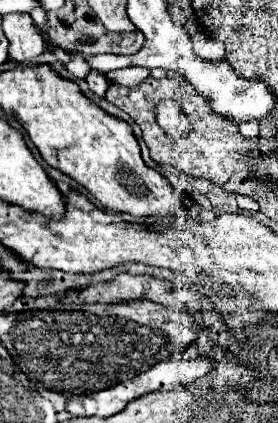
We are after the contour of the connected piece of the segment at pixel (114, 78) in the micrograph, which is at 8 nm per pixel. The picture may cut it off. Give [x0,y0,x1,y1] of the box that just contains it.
[106,66,150,88]

